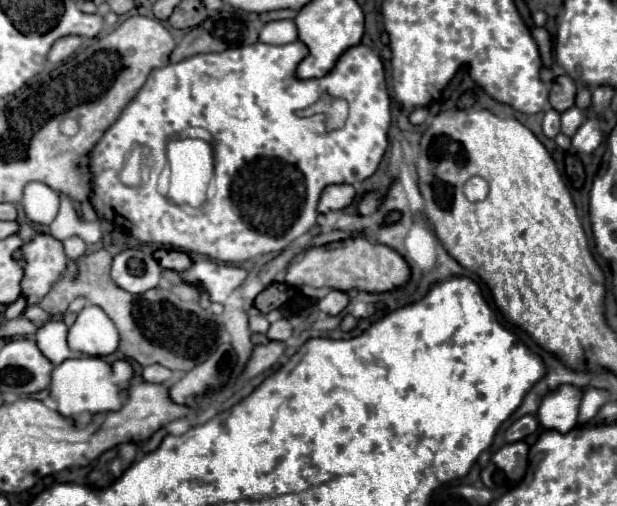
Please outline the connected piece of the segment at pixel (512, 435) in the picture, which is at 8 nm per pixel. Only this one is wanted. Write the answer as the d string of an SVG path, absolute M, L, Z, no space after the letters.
M525 415L525 417L517 419L517 421L507 429L505 439L507 439L509 443L513 443L513 441L521 441L521 439L533 435L533 433L537 431L537 427L539 427L539 421L535 419L535 415Z

